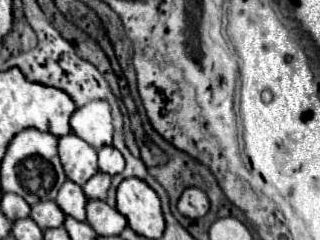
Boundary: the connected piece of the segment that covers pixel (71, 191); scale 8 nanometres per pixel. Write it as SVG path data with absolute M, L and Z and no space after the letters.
M66 180L58 192L56 204L62 208L62 212L66 216L72 216L76 220L84 220L86 218L86 194L82 192L82 188L78 184L74 184L72 180Z

